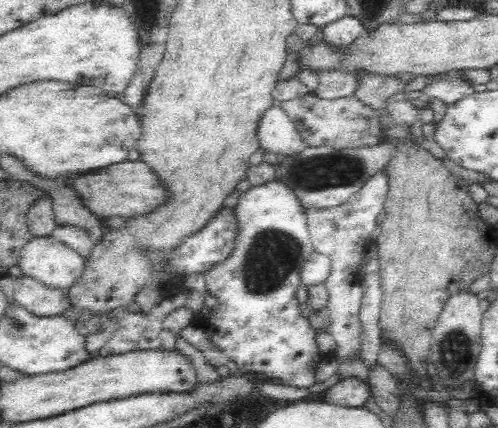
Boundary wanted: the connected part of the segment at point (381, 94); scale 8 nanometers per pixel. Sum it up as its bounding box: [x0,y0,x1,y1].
[354,74,400,116]

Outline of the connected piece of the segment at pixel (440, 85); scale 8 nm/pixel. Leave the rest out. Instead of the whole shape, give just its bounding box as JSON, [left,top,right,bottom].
[422,70,476,107]

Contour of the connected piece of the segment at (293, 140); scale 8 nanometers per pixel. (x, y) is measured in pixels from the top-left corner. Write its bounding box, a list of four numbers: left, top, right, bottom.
[255,106,306,155]

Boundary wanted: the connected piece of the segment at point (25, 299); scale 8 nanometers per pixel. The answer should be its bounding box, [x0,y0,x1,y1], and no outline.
[14,273,65,316]

